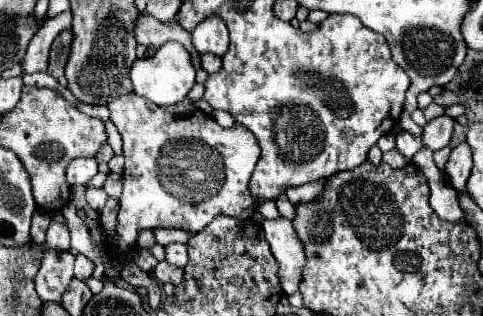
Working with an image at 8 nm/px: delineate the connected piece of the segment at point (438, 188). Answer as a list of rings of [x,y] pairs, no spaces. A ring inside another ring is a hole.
[[[422,146],[412,160],[418,164],[430,184],[430,206],[444,220],[464,220],[464,210],[458,204],[458,192],[452,188],[448,176],[436,168],[432,160],[432,150]]]

